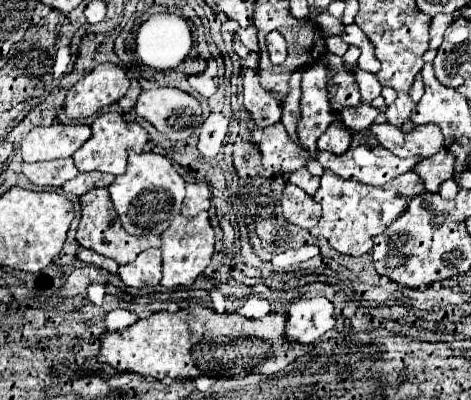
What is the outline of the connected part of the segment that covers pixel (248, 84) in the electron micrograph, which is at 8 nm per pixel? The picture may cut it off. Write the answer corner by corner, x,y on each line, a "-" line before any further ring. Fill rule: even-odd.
248,69
244,75
244,105
260,129
280,121
282,107
278,105
276,97
266,93
266,89
260,85
258,71
254,69

